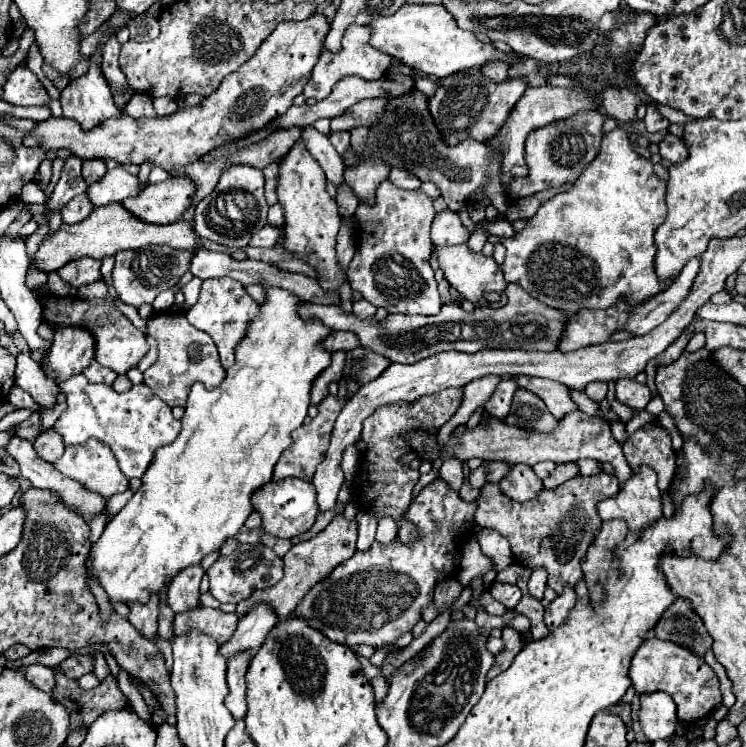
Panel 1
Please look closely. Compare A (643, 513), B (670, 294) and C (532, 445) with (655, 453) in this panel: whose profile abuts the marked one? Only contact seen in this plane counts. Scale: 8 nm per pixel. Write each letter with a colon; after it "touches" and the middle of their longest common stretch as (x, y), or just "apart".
A: touches (654, 474)
B: apart
C: touches (626, 459)

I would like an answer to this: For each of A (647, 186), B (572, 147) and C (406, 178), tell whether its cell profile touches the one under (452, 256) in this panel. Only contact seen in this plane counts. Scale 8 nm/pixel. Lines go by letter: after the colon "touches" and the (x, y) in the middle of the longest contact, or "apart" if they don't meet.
A: touches (502, 275)
B: apart
C: apart

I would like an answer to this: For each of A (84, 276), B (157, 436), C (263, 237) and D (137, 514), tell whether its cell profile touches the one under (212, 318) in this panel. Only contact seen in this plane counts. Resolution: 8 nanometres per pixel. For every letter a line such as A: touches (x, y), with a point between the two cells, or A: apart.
A: apart
B: apart
C: apart
D: touches (243, 338)

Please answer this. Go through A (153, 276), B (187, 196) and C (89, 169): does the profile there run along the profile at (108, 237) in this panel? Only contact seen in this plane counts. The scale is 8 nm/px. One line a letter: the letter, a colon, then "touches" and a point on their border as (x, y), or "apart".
A: touches (155, 244)
B: touches (146, 221)
C: apart

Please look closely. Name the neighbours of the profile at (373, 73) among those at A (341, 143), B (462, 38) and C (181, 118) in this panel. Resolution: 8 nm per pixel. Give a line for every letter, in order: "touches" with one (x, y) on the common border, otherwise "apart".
A: apart
B: touches (376, 47)
C: touches (311, 70)

